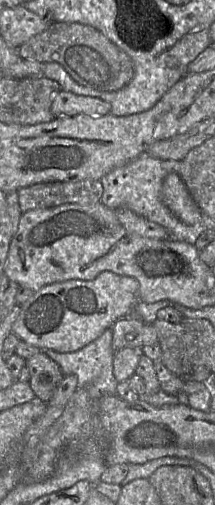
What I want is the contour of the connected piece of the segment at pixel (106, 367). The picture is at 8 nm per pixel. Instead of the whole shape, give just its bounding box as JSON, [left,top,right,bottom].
[43,328,117,399]

